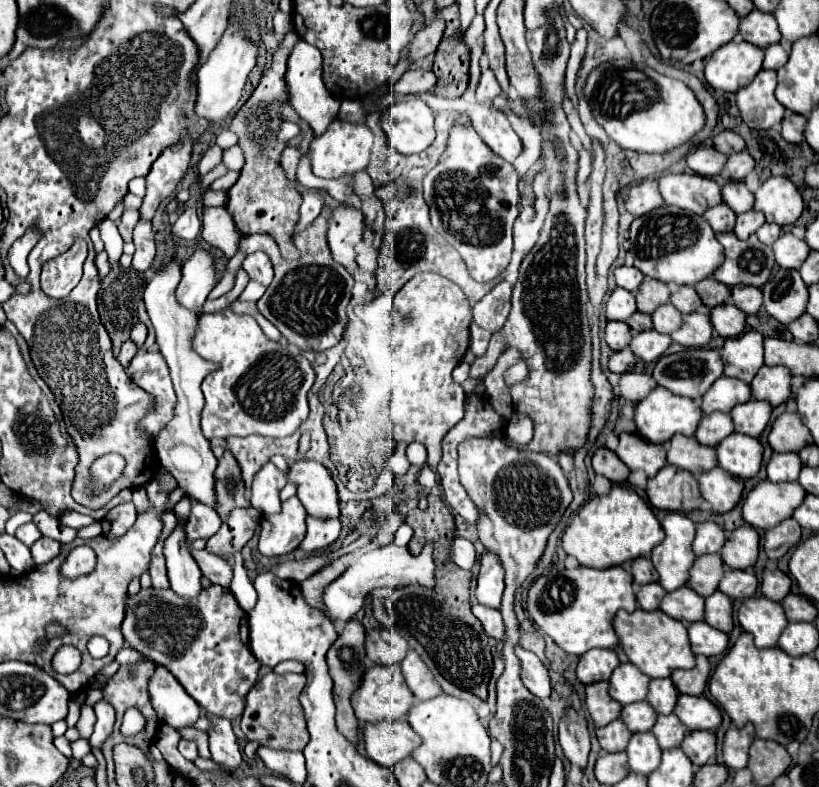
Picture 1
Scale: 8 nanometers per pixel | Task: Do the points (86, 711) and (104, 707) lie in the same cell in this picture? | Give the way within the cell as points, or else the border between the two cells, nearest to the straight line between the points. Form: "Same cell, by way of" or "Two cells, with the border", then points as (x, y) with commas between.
Two cells, with the border (88, 740), (88, 738), (92, 736), (92, 732), (94, 732), (94, 724), (96, 723), (96, 714), (94, 712), (94, 707)

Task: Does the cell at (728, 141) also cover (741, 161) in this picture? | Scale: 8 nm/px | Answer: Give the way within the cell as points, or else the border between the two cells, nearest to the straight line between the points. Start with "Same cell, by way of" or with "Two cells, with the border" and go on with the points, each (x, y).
Two cells, with the border (727, 157), (730, 154), (742, 152), (742, 150), (746, 149)

